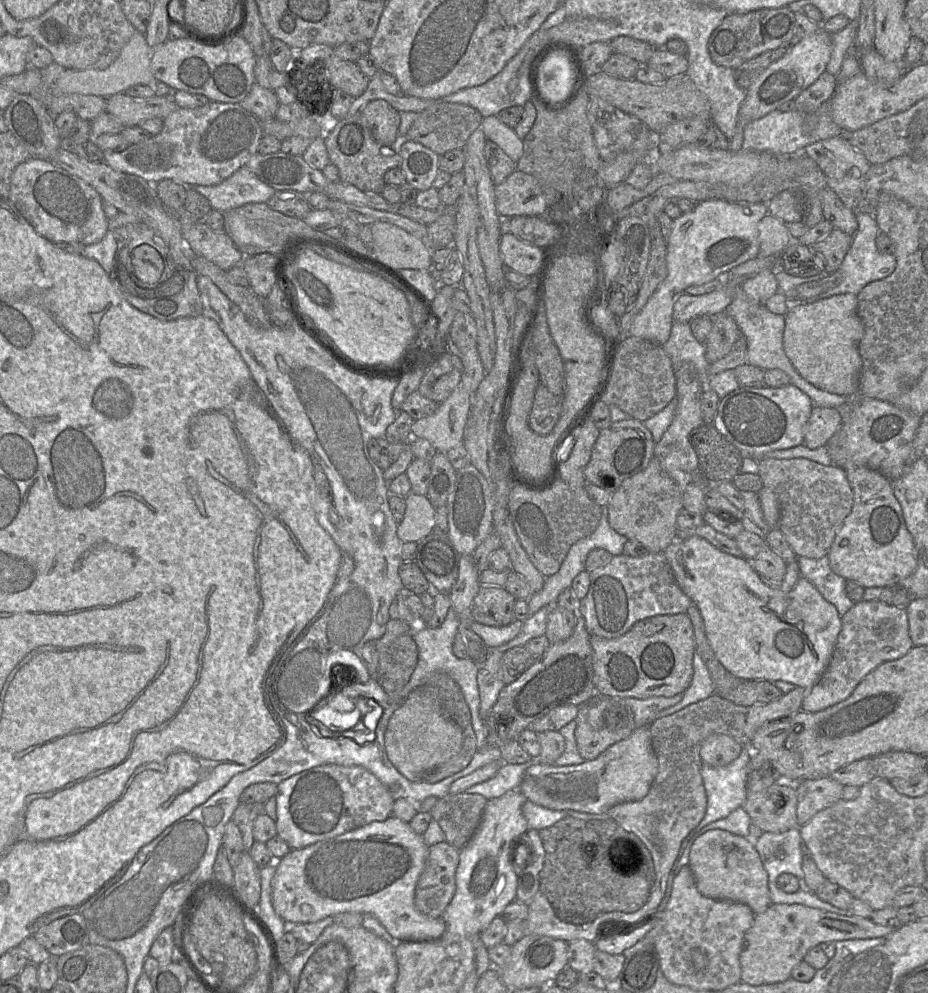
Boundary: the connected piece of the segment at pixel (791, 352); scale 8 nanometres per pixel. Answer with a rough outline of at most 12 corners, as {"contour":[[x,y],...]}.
{"contour":[[855,294],[785,314],[783,348],[817,388],[859,395]]}

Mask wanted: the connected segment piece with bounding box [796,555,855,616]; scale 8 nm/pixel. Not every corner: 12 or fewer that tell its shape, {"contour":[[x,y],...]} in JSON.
{"contour":[[827,555],[799,556],[801,576],[840,616],[855,605],[847,580],[832,571]]}

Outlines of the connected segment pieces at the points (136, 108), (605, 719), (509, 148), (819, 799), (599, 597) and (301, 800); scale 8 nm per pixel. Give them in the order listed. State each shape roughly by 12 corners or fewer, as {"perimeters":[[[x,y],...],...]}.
{"perimeters":[[[120,93],[105,113],[124,127],[164,119],[178,109],[170,94],[150,98]],[[627,697],[578,707],[575,739],[585,761],[636,728]],[[496,116],[483,117],[485,138],[495,142],[516,164],[523,141]],[[830,776],[796,783],[797,823],[842,799]],[[663,552],[619,554],[590,573],[577,613],[614,639],[691,599]],[[361,766],[277,785],[277,835],[300,849],[392,815]]]}

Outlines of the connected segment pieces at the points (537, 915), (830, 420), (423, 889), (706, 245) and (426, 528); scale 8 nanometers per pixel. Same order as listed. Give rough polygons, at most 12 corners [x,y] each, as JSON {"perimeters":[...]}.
{"perimeters":[[[806,689],[714,693],[652,721],[658,771],[609,819],[539,830],[526,934],[567,943],[657,913],[706,812],[702,741],[749,745]],[[814,407],[803,445],[825,446],[841,424],[836,408]],[[429,847],[414,903],[441,917],[456,890],[460,851]],[[761,201],[674,219],[667,276],[628,335],[662,346],[677,296],[756,258]],[[426,495],[405,497],[397,525],[403,543],[432,532],[436,508]]]}

